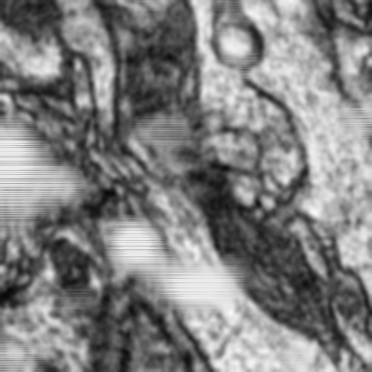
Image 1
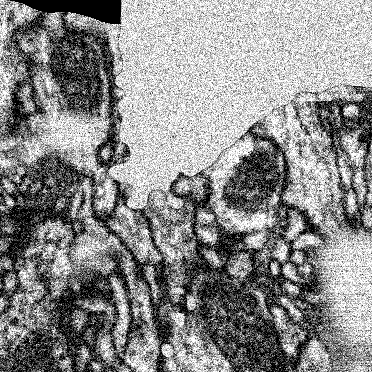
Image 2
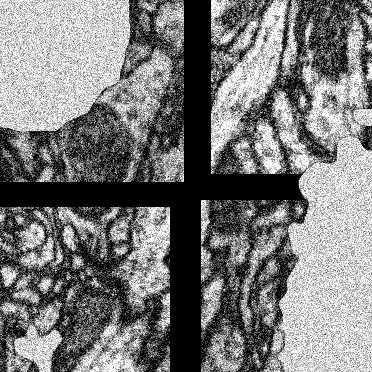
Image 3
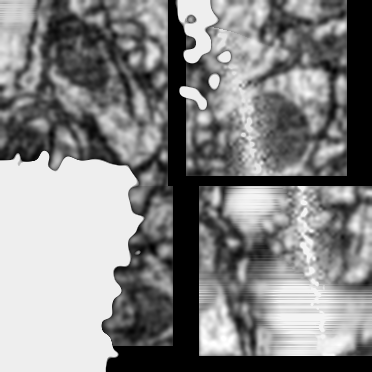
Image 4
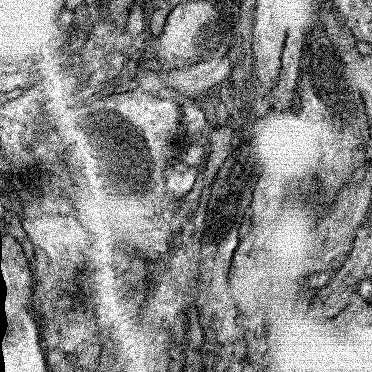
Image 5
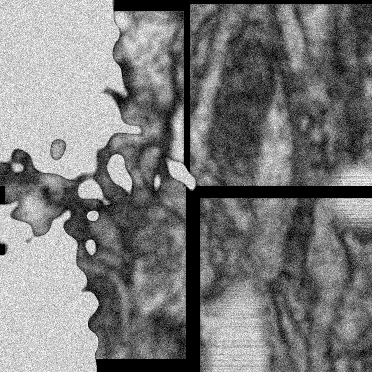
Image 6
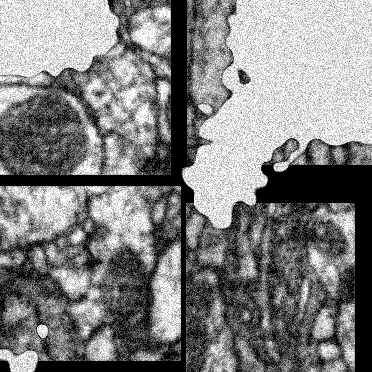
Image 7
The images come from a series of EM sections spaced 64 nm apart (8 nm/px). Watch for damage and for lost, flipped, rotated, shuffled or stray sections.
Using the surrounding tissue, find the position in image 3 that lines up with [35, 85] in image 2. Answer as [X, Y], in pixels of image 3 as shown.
[371, 26]

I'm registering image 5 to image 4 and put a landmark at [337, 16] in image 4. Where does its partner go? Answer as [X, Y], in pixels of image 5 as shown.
[217, 57]

